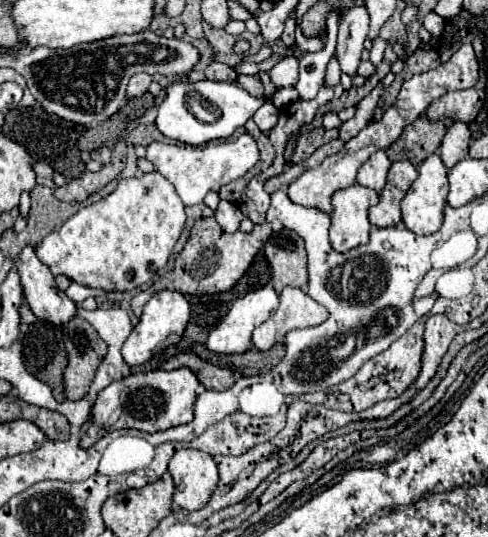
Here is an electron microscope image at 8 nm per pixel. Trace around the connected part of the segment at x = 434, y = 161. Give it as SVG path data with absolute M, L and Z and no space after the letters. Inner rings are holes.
M439 152L427 156L423 164L417 168L419 176L407 190L403 202L401 202L401 218L403 224L415 232L415 234L433 234L441 228L443 222L443 208L447 202L447 192L449 192L449 182L447 182L447 168L443 166Z

